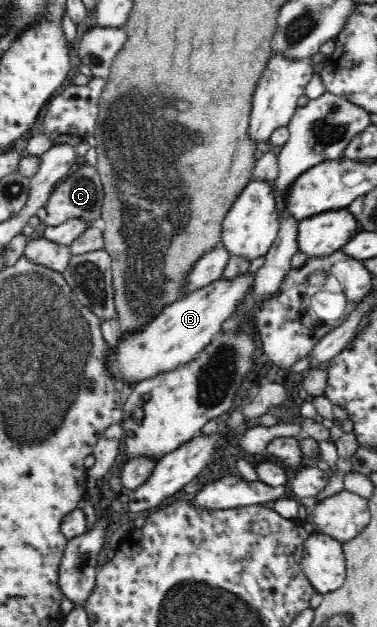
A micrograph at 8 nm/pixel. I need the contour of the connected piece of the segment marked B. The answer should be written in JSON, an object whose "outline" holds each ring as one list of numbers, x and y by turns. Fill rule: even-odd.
{"outline":[[245,273,233,280,223,281,216,279,209,286,200,288,188,294,185,298,179,298,175,302,163,307,158,316,151,320,147,325,138,330,129,330,123,332,117,337,117,344,111,347,107,344,107,356,105,356,105,371,111,375,111,379,117,382,120,380,125,384,126,390,139,384,142,380,156,377,164,372,171,372,176,368,186,365,193,360,200,352,213,340,214,334,220,333,222,324,236,310,243,305,243,296,251,290,253,286,254,275]]}

